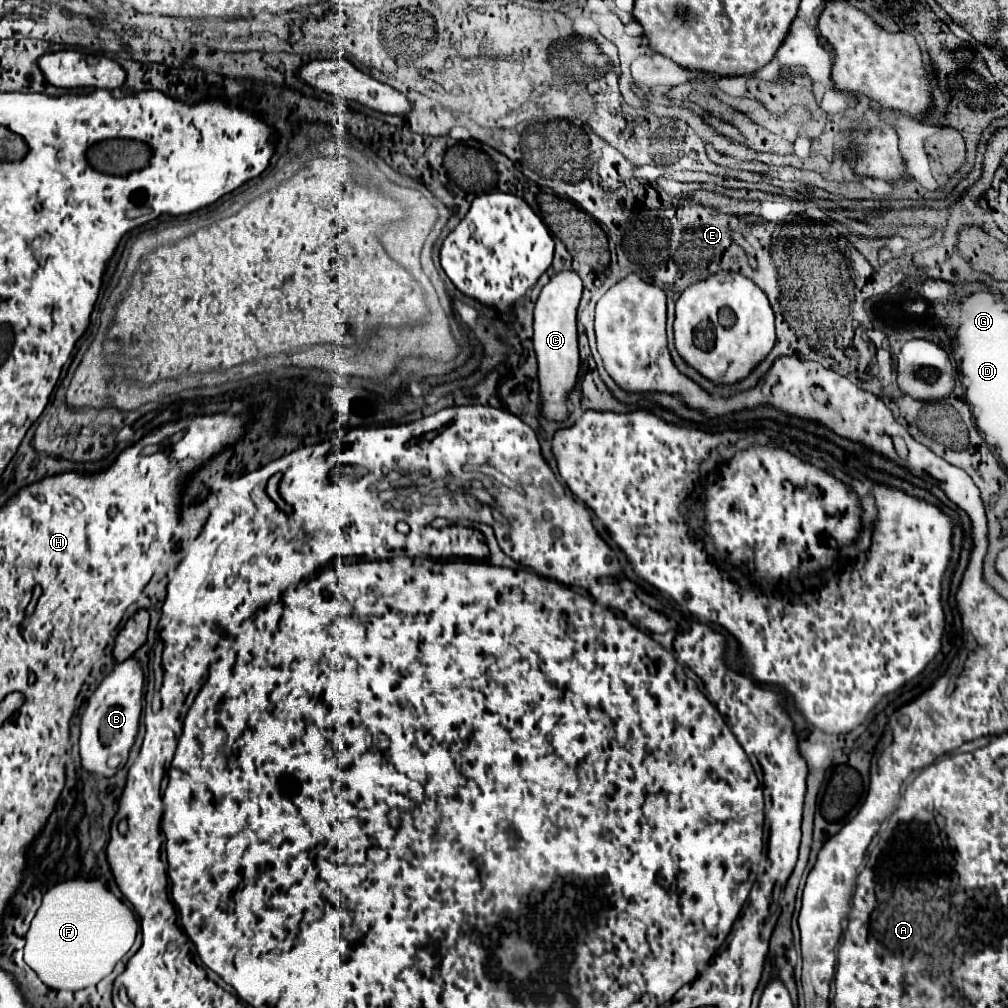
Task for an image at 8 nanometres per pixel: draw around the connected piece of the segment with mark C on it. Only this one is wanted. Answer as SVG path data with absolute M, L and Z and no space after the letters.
M575 270L557 272L549 284L543 286L535 302L535 354L539 362L539 382L541 382L541 400L543 414L551 420L563 420L569 410L565 406L567 394L575 386L579 372L579 348L577 348L577 326L575 314L583 294L583 280Z

